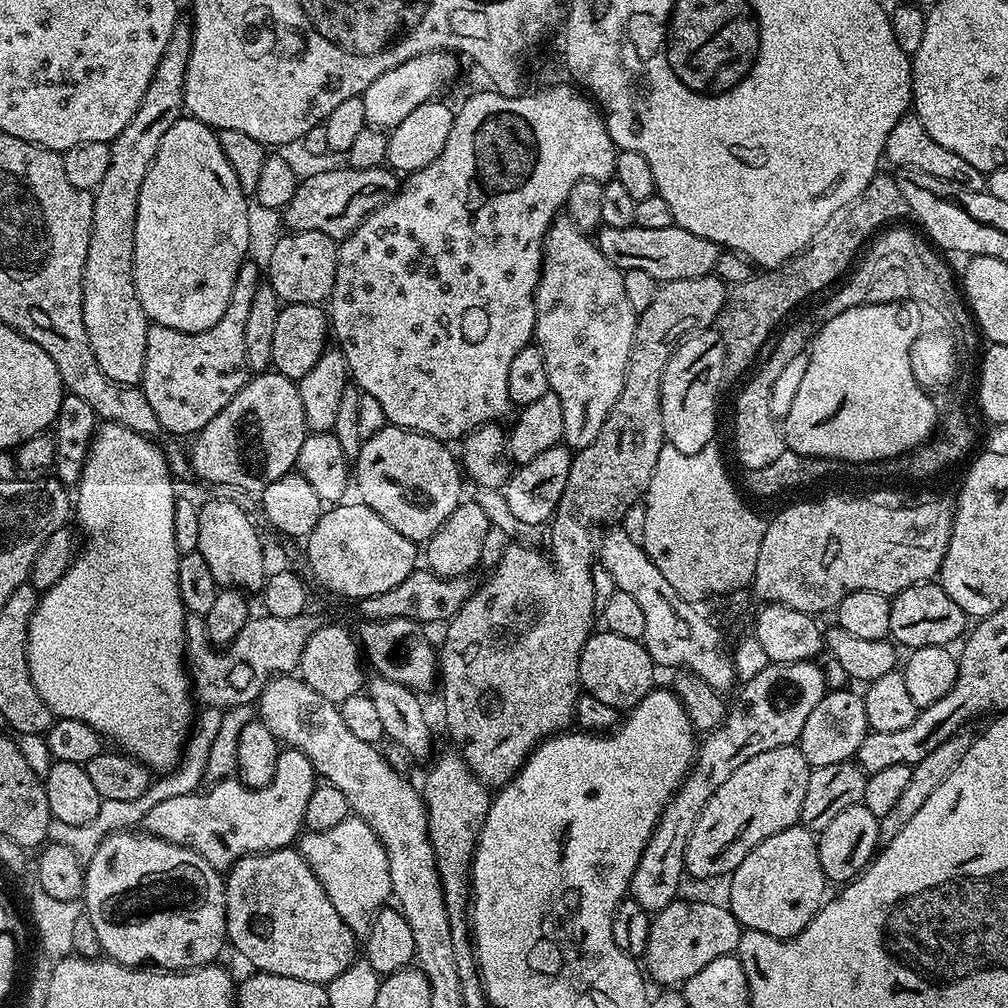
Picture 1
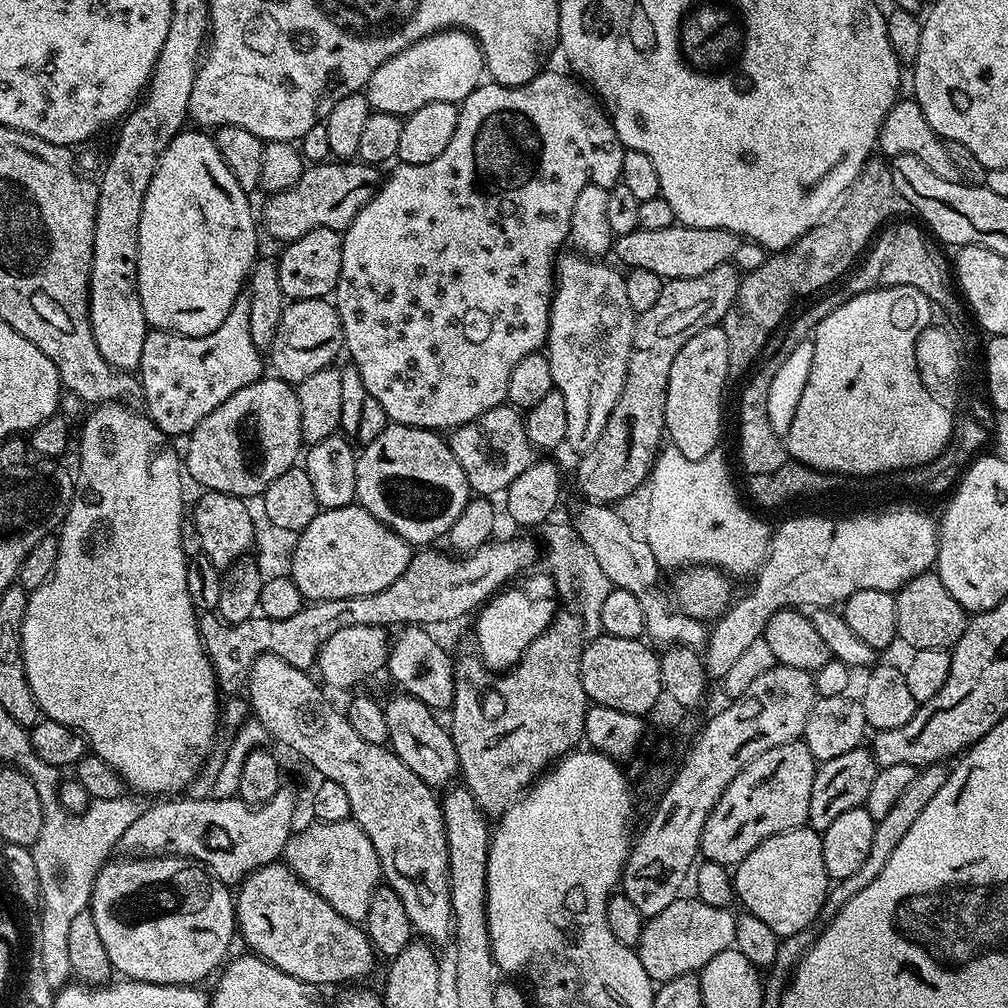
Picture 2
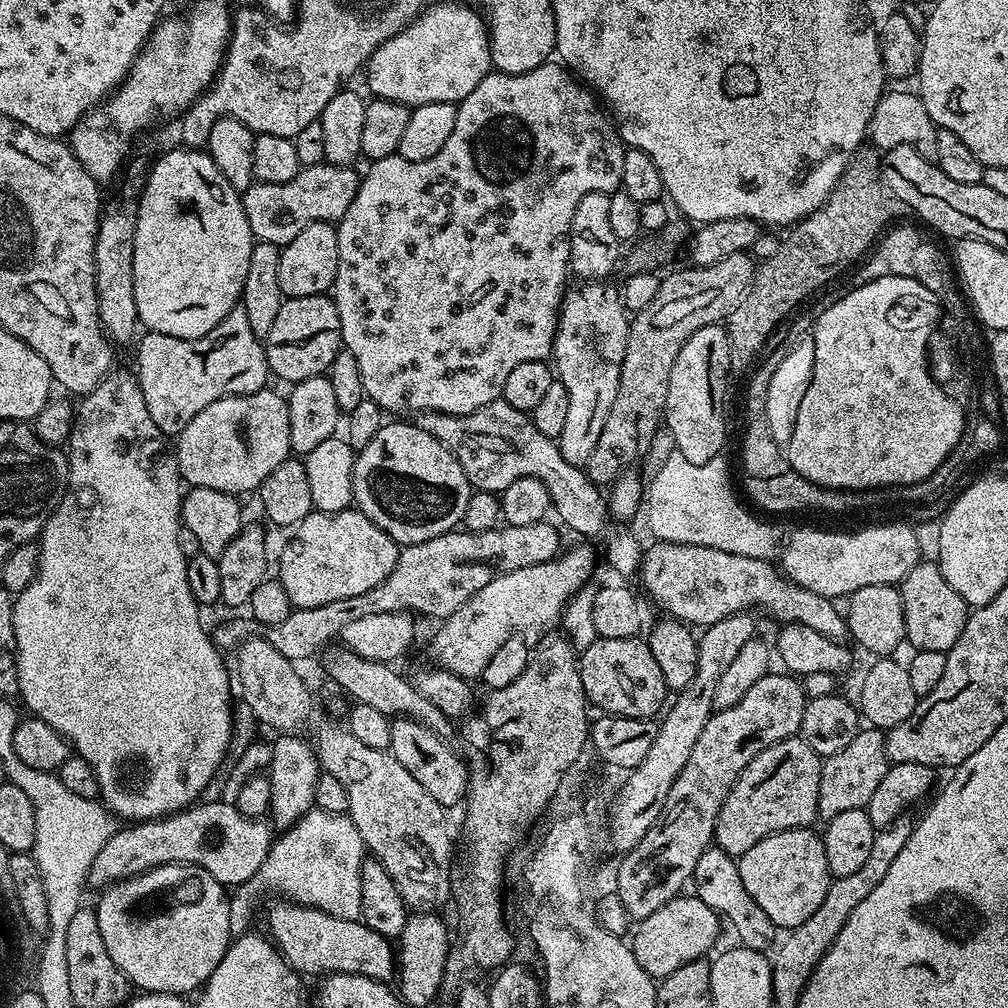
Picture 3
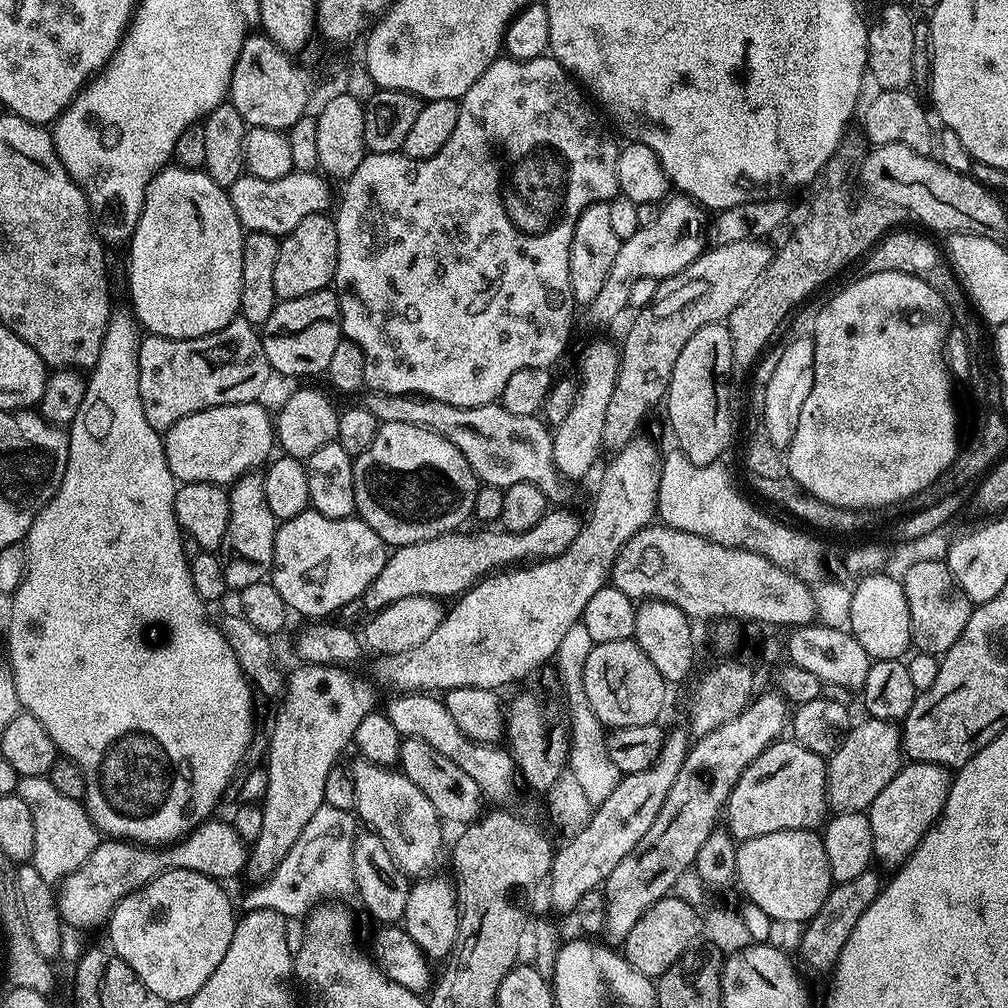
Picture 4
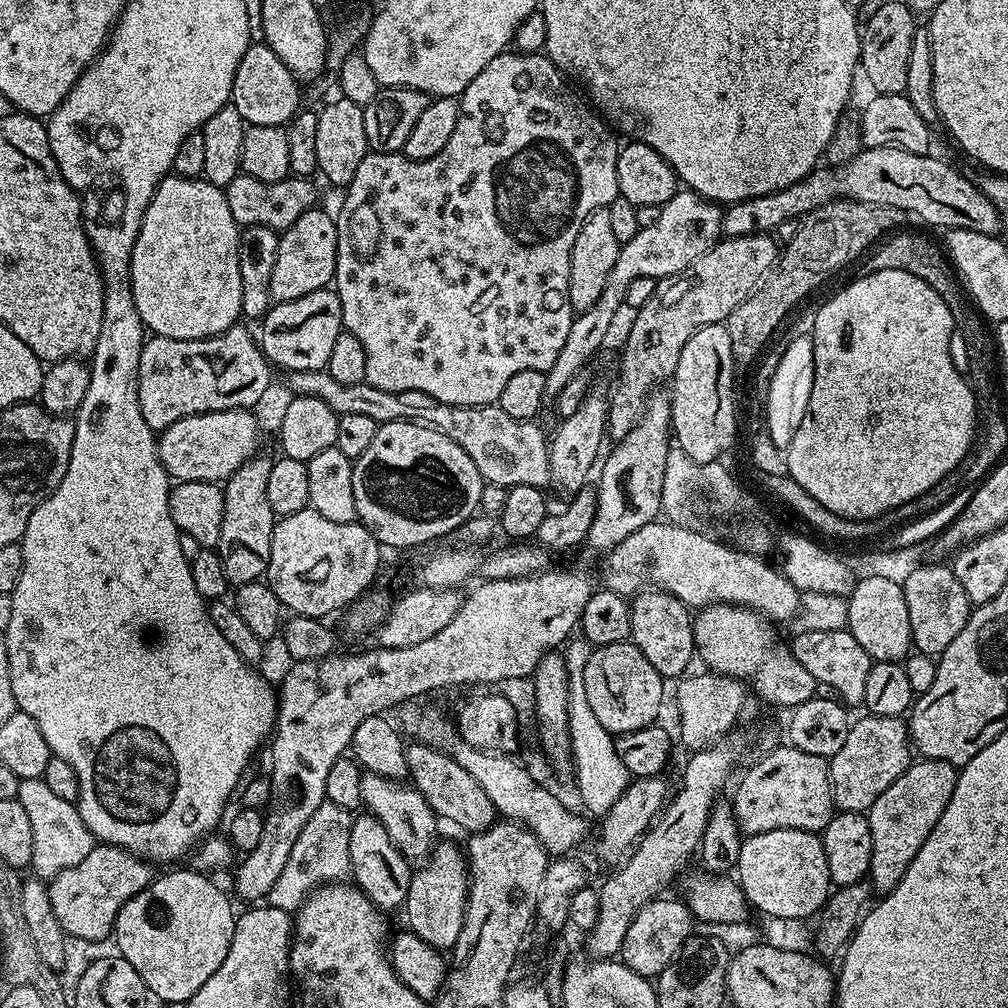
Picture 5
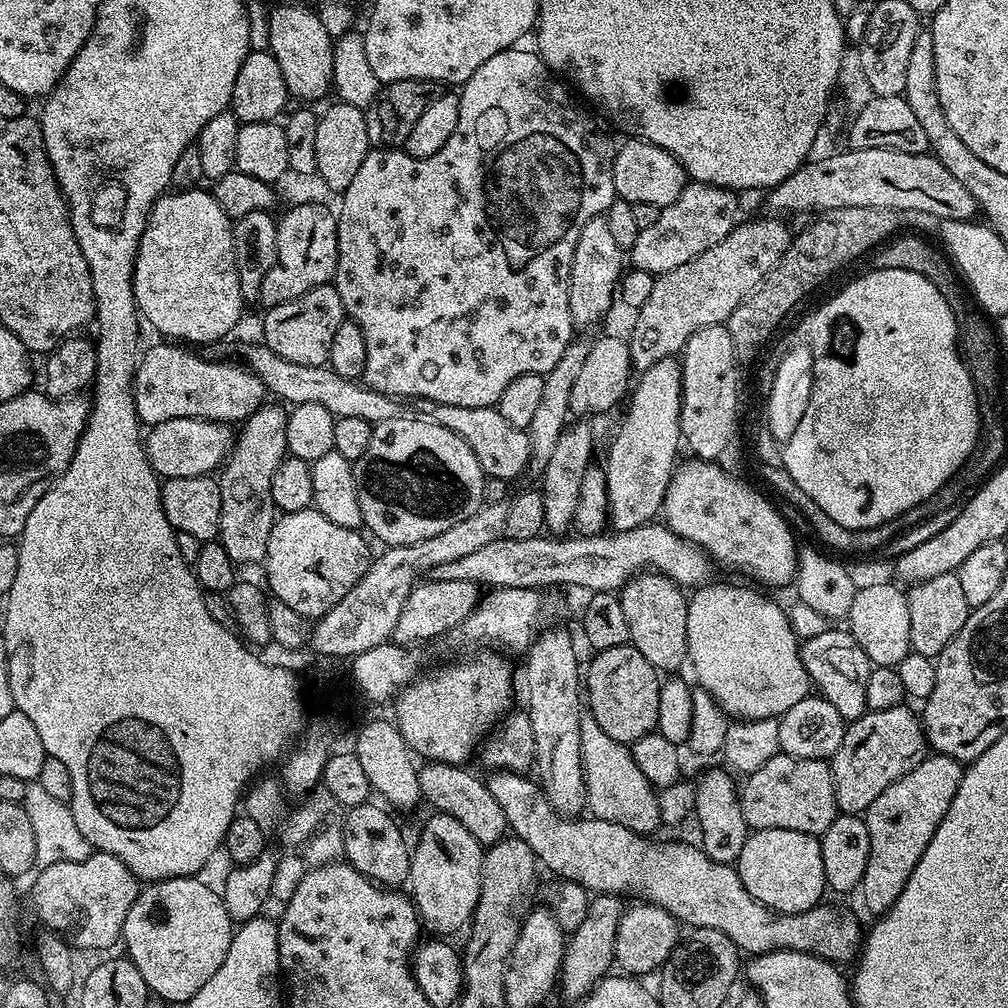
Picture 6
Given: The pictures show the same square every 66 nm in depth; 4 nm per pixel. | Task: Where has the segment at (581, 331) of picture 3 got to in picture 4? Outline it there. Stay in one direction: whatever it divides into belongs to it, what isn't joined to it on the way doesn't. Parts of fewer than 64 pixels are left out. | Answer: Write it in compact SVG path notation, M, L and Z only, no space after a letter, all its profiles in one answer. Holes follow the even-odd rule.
M592 340L580 352L580 376L573 409L566 414L566 422L555 425L552 445L554 462L561 473L576 482L596 464L602 453L602 426L606 422L606 406L610 406L610 394L616 389L620 369L620 348L608 340Z

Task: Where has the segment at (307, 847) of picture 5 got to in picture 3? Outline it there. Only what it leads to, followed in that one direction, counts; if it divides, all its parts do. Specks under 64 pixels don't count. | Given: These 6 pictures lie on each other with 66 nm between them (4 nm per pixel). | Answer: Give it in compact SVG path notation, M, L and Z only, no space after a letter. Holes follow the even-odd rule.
M313 810L301 816L291 828L283 833L284 836L275 841L273 848L268 851L266 862L245 884L235 885L228 905L230 906L230 930L233 937L242 936L249 931L248 919L252 916L252 907L259 896L267 892L277 892L277 897L283 898L294 904L302 904L305 908L317 908L331 916L343 920L360 920L360 907L362 906L362 878L360 871L366 859L366 849L362 842L362 834L358 834L358 826L345 814L335 816L329 812Z

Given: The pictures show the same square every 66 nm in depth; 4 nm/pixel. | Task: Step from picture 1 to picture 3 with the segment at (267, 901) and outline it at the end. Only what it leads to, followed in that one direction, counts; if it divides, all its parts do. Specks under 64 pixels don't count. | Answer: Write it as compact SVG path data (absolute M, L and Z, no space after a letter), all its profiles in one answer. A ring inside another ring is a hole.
M283 898L268 908L268 929L277 950L284 955L288 967L301 974L309 972L317 978L334 972L358 974L371 980L391 981L398 972L398 956L387 936L370 930L360 920L343 920L317 908L305 908Z

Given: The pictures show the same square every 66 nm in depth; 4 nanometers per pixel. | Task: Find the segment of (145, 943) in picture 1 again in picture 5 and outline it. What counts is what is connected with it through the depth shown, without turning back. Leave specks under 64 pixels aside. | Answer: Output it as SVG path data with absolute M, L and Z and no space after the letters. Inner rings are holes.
M191 871L157 875L151 884L122 906L114 929L115 951L138 970L149 993L168 1004L183 1005L191 996L198 994L198 990L206 986L210 974L222 966L234 938L237 913L232 912L227 894L212 881L215 879L209 878L203 871Z

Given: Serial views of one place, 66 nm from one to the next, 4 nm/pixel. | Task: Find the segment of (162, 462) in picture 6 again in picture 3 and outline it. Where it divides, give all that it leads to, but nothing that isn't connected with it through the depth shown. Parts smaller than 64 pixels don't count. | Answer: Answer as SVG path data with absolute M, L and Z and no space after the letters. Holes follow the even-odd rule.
M265 386L260 391L254 394L246 394L245 396L227 396L224 399L219 399L217 402L212 402L206 406L201 413L196 414L194 418L187 423L180 435L175 437L174 440L174 455L176 458L176 466L180 470L181 479L191 487L206 488L222 490L223 492L230 493L235 496L242 495L242 492L252 492L259 489L260 484L270 476L282 464L284 460L289 459L291 455L290 444L290 420L289 420L289 406L287 399L276 392L271 392L271 387Z

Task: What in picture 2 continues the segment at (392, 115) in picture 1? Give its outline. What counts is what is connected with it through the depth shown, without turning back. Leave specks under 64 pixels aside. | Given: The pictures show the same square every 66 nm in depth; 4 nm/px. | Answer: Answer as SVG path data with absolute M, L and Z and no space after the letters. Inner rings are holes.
M450 28L422 38L394 58L382 62L382 66L378 66L378 70L374 70L374 74L368 79L368 107L373 112L385 112L403 118L430 102L450 102L459 105L480 87L485 76L484 55L480 53L480 47L476 45L474 37L459 28Z

